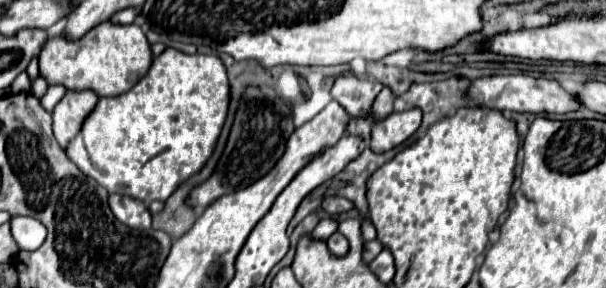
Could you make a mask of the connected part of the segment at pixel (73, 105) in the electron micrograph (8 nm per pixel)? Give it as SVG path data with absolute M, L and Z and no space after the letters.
M66 90L64 98L54 106L52 128L62 148L76 136L88 112L94 110L96 100L98 94L94 90Z

